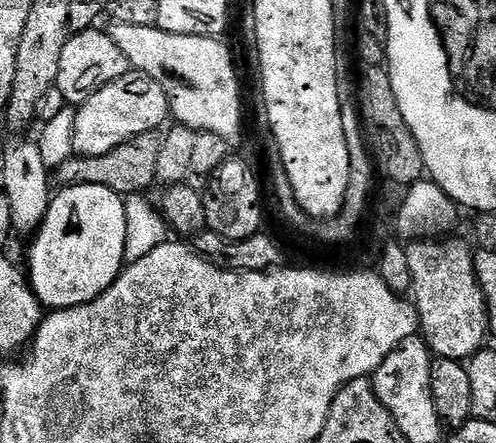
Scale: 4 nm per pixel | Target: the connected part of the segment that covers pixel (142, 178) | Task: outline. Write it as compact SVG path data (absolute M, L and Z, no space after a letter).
M153 132L138 136L118 148L114 148L114 152L106 152L106 156L92 156L90 158L73 156L54 170L55 185L63 188L65 186L98 184L110 188L121 196L143 195L140 194L143 190L150 189L152 185L157 185L158 182L156 173L158 172L160 140L161 135Z

